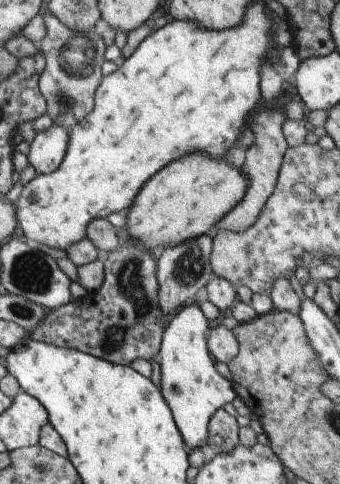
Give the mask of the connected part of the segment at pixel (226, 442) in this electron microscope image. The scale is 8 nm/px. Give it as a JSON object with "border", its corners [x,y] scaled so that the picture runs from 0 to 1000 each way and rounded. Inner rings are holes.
{"border":[[[647,843],[621,866],[612,917],[635,938],[682,932],[703,917],[700,886],[691,864]]]}

